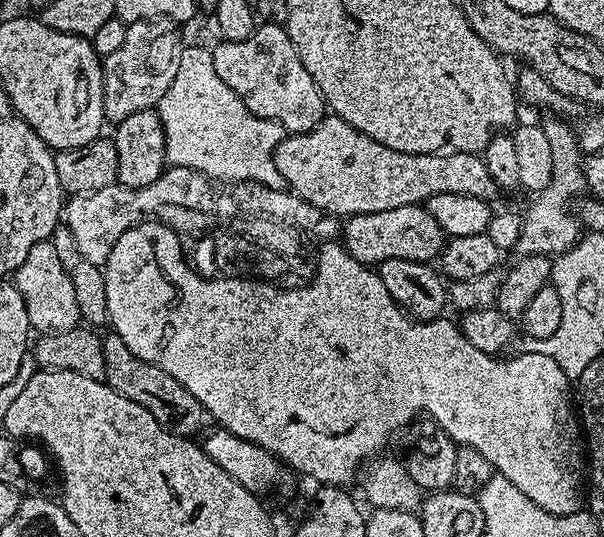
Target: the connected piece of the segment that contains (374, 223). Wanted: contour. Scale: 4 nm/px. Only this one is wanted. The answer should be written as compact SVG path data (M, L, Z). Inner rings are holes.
M424 204L394 206L394 210L378 210L370 214L347 217L342 224L342 243L358 262L378 266L386 259L409 259L412 262L435 261L446 247L446 233L434 222Z

